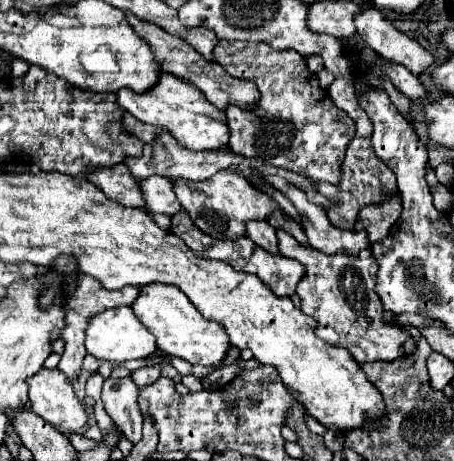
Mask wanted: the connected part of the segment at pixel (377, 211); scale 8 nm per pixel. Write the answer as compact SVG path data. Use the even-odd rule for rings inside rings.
M393 196L391 200L379 204L379 208L363 208L363 212L359 212L359 224L355 226L355 230L367 228L369 242L379 242L389 234L399 214L401 214L401 200L399 196Z

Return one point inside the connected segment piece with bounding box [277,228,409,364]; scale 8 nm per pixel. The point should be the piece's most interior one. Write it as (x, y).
(338, 291)

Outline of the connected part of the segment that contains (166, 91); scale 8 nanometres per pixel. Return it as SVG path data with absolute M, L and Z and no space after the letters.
M161 72L157 84L145 90L143 94L137 94L129 88L121 88L117 92L117 104L129 114L133 114L137 120L171 132L183 148L217 150L219 146L229 142L229 128L223 112L217 110L213 104L209 104L205 96L199 90L195 90L187 80L177 78L173 74Z

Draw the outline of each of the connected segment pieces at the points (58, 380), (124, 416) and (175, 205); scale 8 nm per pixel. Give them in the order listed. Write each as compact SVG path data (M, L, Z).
M41 368L27 380L27 386L31 410L45 422L67 432L77 432L87 424L85 406L61 370Z
M107 378L103 382L101 400L105 404L105 412L113 418L119 430L137 444L141 440L141 422L143 416L137 406L139 388L131 378Z
M151 176L147 180L141 180L139 188L145 200L145 210L149 214L161 212L171 216L171 212L179 212L181 204L173 192L173 180L163 176Z

